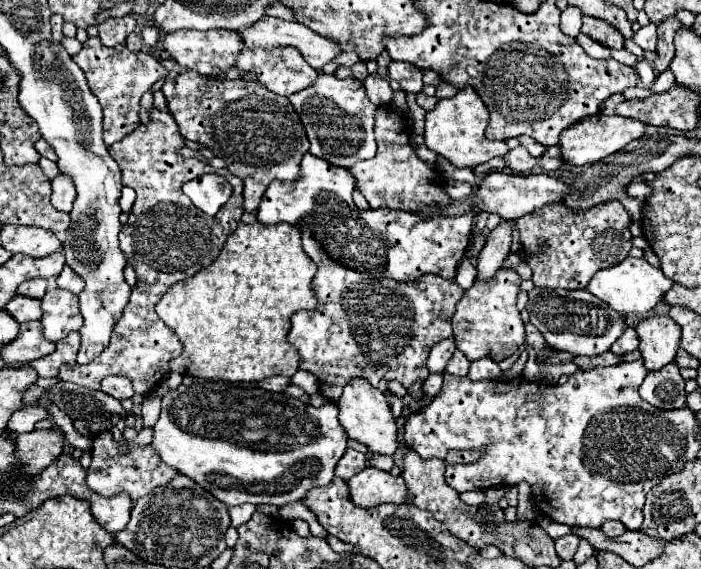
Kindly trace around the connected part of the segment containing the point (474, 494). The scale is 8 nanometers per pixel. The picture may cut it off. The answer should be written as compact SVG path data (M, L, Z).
M472 490L461 494L461 500L465 504L469 505L479 505L485 500L485 492L483 490Z

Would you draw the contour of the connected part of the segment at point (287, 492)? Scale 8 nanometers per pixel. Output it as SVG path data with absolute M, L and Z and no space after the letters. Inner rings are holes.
M195 380L191 386L181 384L163 396L163 408L153 426L155 434L151 446L159 452L165 464L193 478L227 506L251 502L255 506L275 504L281 508L303 500L311 488L331 484L335 464L347 450L347 432L339 424L337 414L337 404L329 402L315 408L293 396L267 392L257 384Z

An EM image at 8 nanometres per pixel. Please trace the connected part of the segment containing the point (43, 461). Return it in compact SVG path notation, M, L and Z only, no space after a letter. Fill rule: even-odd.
M33 430L19 434L15 440L15 458L25 474L39 474L63 452L63 436L59 430Z

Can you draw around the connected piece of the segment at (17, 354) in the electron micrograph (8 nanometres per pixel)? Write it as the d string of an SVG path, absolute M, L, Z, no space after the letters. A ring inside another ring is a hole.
M27 322L21 324L19 336L15 342L5 344L1 350L3 360L7 364L29 364L35 358L43 358L55 350L55 344L43 338L43 328L41 322Z

